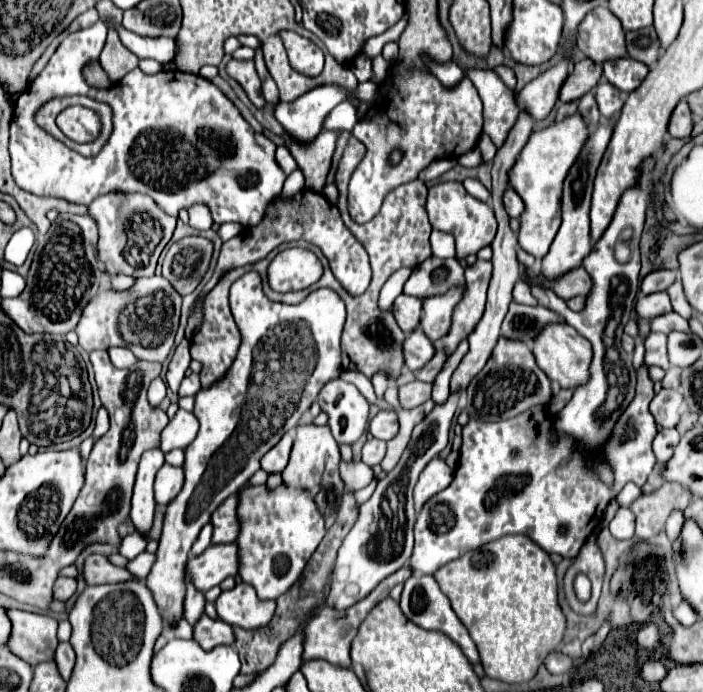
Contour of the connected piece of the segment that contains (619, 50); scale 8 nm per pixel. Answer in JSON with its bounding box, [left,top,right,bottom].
[578,6,628,64]

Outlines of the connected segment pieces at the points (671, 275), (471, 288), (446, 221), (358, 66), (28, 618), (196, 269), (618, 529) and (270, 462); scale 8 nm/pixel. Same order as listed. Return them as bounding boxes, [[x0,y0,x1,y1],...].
[[642,270,676,294],[434,260,492,354],[426,182,496,260],[352,54,372,82],[10,610,58,666],[162,236,214,296],[610,508,634,540],[262,430,294,474]]

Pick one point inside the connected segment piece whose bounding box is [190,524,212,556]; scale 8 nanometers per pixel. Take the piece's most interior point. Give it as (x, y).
(202, 542)

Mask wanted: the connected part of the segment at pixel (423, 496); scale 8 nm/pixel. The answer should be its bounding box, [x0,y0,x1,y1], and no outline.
[414,458,452,512]

